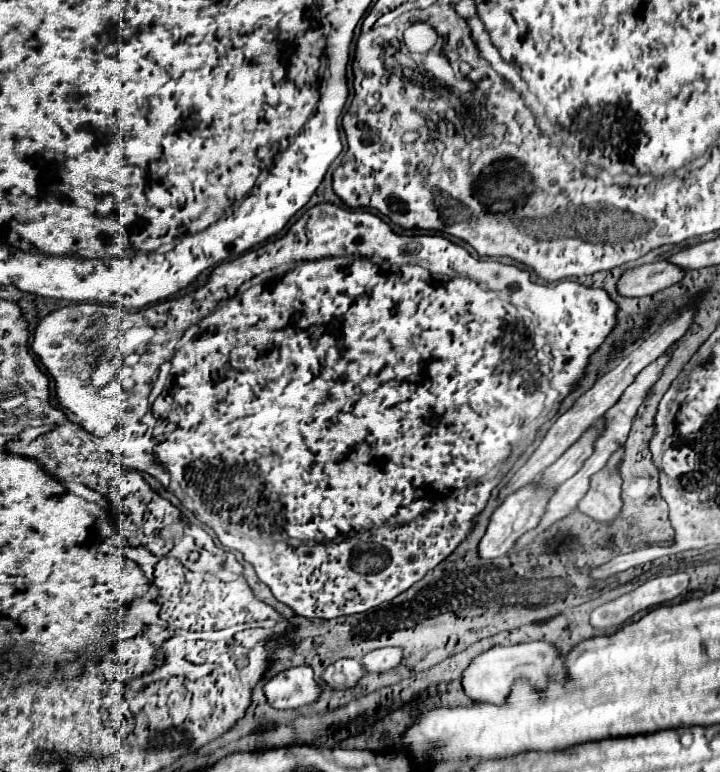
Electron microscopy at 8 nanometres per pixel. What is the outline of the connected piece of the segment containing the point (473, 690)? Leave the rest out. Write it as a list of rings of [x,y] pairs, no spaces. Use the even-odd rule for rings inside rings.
[[[544,641],[522,643],[512,647],[494,647],[478,655],[462,673],[462,685],[466,695],[472,697],[476,703],[492,703],[492,705],[506,703],[506,699],[510,697],[512,685],[516,681],[528,681],[530,687],[544,691],[550,681],[562,683],[562,679],[566,681],[566,661],[554,645]]]

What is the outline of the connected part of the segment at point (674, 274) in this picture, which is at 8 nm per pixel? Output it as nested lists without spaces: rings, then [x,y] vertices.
[[[658,261],[626,271],[618,281],[618,291],[626,297],[654,295],[684,279],[686,271],[670,261]]]

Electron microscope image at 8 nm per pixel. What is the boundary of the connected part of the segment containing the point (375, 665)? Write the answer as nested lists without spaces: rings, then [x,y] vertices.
[[[386,647],[386,649],[376,649],[368,653],[362,663],[366,663],[366,671],[392,671],[400,665],[404,657],[404,651],[400,647]]]

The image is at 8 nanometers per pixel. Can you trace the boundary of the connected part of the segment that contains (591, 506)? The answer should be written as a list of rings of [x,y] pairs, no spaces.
[[[620,447],[610,455],[604,469],[600,469],[590,479],[590,489],[578,503],[578,509],[594,517],[596,521],[612,521],[622,507],[622,499],[620,499],[622,479],[618,471],[620,469],[618,463],[622,461],[622,455],[624,455],[624,447]]]

